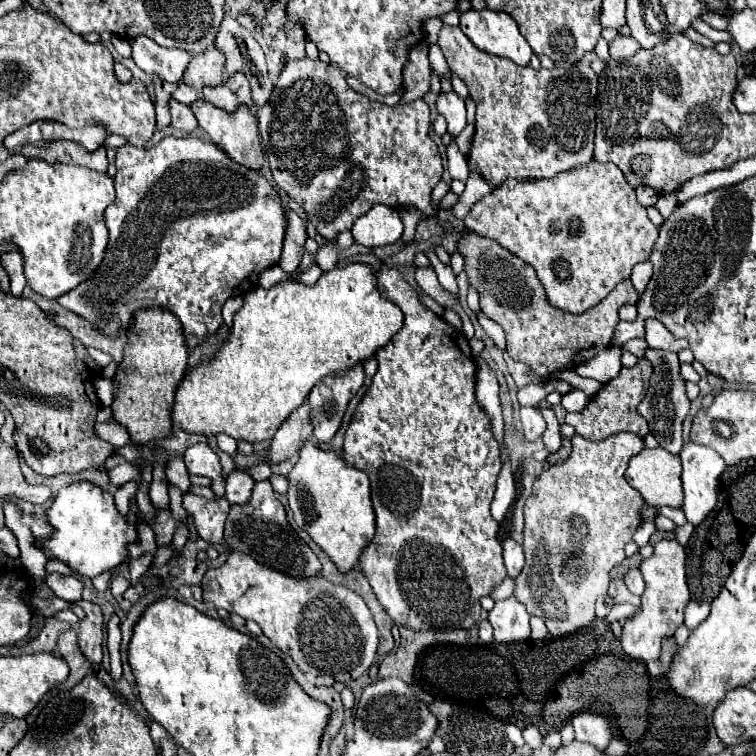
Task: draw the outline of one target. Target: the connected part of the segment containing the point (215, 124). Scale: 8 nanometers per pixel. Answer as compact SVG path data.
M198 99L190 105L192 113L196 115L198 125L208 133L210 141L220 147L232 161L238 161L240 165L248 167L248 169L260 169L264 163L264 151L262 151L262 143L260 143L260 135L258 135L258 123L256 117L246 109L240 107L236 113L226 113L220 107L208 103L206 99Z

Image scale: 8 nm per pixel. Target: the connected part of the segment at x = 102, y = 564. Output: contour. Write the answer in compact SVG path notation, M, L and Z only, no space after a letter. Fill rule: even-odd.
M86 481L60 489L52 507L46 511L46 521L52 527L52 535L46 539L34 537L34 545L84 577L96 577L102 571L120 565L128 557L126 543L136 541L136 527L128 525L124 515L116 511L112 493L106 493L96 485L88 485Z

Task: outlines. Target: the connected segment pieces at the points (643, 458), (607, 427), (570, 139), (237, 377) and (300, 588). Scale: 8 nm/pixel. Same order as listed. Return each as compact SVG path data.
M662 447L656 449L642 449L638 455L634 455L628 463L626 469L626 481L640 493L640 497L652 505L652 507L680 507L684 493L682 493L682 481L680 481L680 473L682 473L682 463L678 455L668 453Z
M640 359L634 367L622 367L618 377L604 383L604 387L592 395L590 403L580 413L566 413L566 423L576 429L576 435L586 437L588 441L600 441L614 433L634 433L638 437L646 437L650 433L648 421L640 413L636 413L636 405L644 399L644 393L648 391L648 381L652 375L652 363L648 359Z
M448 25L440 31L438 45L476 103L476 131L468 167L482 175L492 189L498 189L506 179L550 179L592 161L598 75L590 69L588 55L568 69L542 67L536 71L480 51L460 27Z
M364 263L334 267L320 275L318 283L308 287L296 281L284 281L272 289L256 287L244 297L242 309L234 315L228 339L218 347L210 361L190 369L174 393L170 419L182 429L200 435L226 433L250 443L268 441L276 429L300 407L310 389L326 375L342 375L348 367L374 357L376 349L386 345L402 327L402 311L376 291L374 269Z
M232 551L228 561L222 567L206 571L202 579L202 591L204 591L204 601L212 603L216 609L226 609L228 613L236 613L244 619L256 621L262 627L264 635L282 653L292 657L294 663L300 667L300 671L304 671L306 675L312 675L312 677L332 675L334 681L350 683L358 679L362 673L366 673L368 667L374 663L374 655L378 649L376 623L364 599L354 591L348 591L348 587L344 585L330 583L324 577L294 579L274 569L268 569L266 565L260 565L246 553Z

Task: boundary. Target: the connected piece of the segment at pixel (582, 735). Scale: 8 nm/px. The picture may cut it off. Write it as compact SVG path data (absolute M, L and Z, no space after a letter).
M580 713L572 717L576 741L590 743L598 749L606 749L610 739L614 737L612 717L606 713Z

